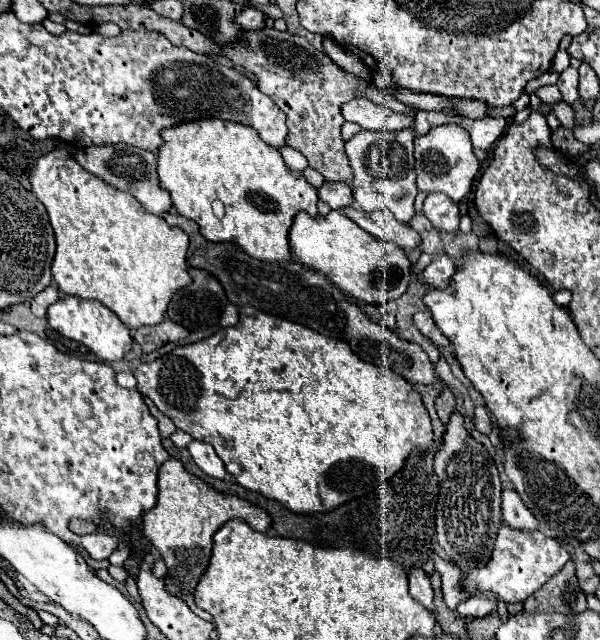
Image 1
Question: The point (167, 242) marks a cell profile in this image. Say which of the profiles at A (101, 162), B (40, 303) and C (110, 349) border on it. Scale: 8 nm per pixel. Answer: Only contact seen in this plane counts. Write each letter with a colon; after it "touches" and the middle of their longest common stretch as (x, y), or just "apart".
A: touches (115, 187)
B: touches (58, 287)
C: touches (103, 305)

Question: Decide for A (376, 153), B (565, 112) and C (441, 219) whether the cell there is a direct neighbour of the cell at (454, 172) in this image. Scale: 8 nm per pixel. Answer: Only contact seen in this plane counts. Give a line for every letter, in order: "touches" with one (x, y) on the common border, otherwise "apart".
A: touches (414, 163)
B: apart
C: touches (446, 194)

